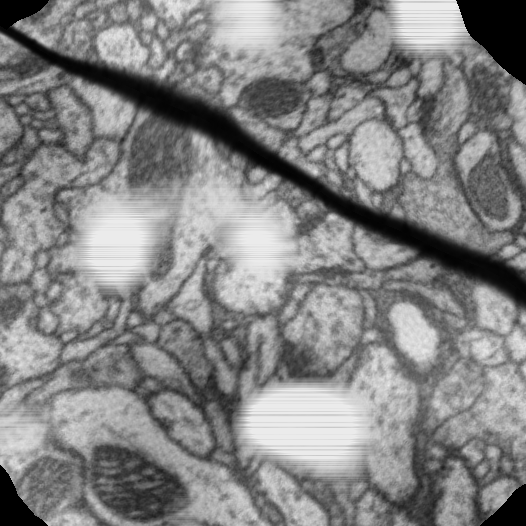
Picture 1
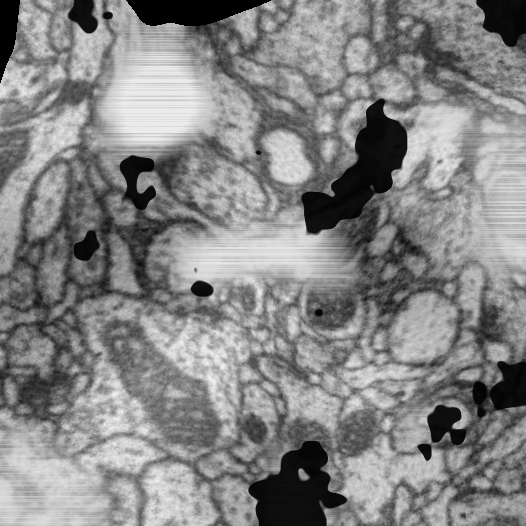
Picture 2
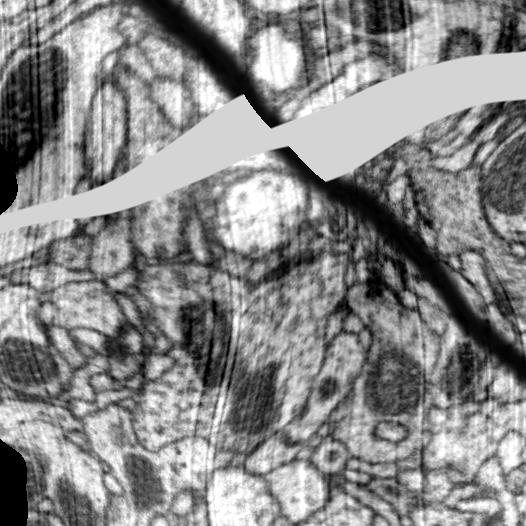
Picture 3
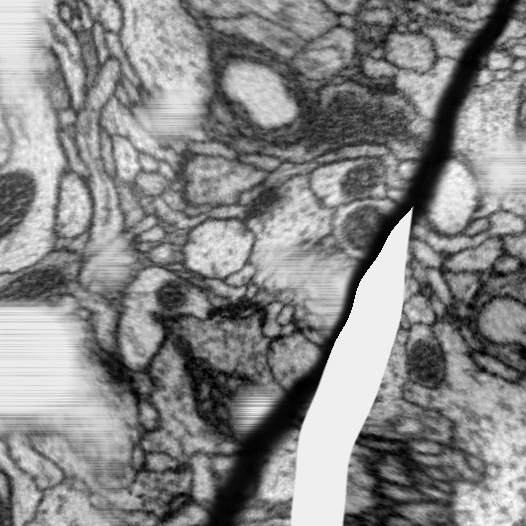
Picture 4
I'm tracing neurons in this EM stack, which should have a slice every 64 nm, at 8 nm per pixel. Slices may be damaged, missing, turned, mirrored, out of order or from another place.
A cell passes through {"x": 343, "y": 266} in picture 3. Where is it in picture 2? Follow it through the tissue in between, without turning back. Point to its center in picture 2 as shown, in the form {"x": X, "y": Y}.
{"x": 180, "y": 379}

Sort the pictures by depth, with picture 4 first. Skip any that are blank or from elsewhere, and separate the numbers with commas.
4, 1, 2, 3

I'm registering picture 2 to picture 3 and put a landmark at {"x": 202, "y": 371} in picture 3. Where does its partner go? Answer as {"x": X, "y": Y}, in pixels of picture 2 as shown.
{"x": 124, "y": 376}

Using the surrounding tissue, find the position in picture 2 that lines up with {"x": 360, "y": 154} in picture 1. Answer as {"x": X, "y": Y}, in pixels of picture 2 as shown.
{"x": 404, "y": 334}

